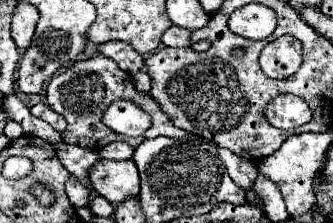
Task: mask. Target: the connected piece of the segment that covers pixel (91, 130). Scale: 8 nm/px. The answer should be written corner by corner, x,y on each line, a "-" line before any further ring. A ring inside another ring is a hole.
102,55
84,59
84,61
76,61
70,69
66,69
64,73
52,77
52,81
50,81
50,85
48,85
46,101
48,101
48,105
50,105
56,113
60,113
60,115
68,121
68,127
66,127
66,131
62,133
62,141
68,143
68,145
80,145
80,147
84,147
84,149
100,151
104,145
114,143
114,141
126,141
126,143
130,143
132,147
136,147
136,145
140,145
140,141
152,139
152,137
158,137
158,135
166,135
166,137
172,137
172,139
196,139
192,133
174,127
174,123
172,123
172,121
168,119
168,115
160,109
160,105
156,103
156,99
150,97
148,93
140,93
140,91
134,87
132,75
124,73
112,59
102,57
-
118,99
130,99
132,103
140,105
140,109
144,109
144,111
150,115
152,127
150,127
146,133
140,135
140,137
124,137
124,135
118,135
116,131
112,131
110,127
106,127
106,125
102,123
104,111
106,111
114,101
118,101

